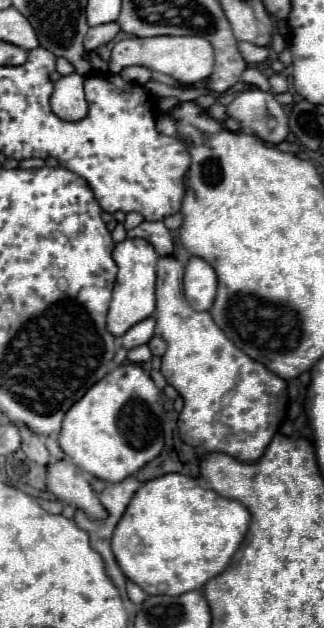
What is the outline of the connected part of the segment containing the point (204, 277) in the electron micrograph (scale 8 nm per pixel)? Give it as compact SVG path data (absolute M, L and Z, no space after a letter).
M190 258L184 270L184 296L198 302L198 310L208 310L216 296L216 272L202 258Z

